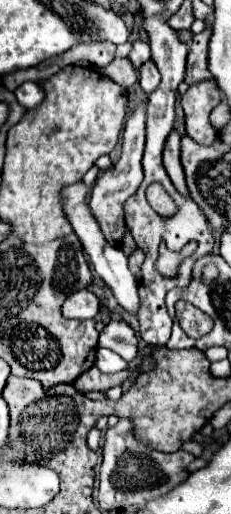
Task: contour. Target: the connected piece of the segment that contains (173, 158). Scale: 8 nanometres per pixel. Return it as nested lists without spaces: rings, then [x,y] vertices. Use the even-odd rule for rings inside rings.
[[[176,129],[168,135],[168,139],[166,139],[166,143],[164,143],[162,163],[164,163],[164,167],[166,167],[168,177],[172,179],[174,187],[176,187],[180,193],[188,195],[188,189],[186,189],[186,185],[184,185],[184,171],[182,171],[182,165],[180,165],[180,133],[178,133]]]

